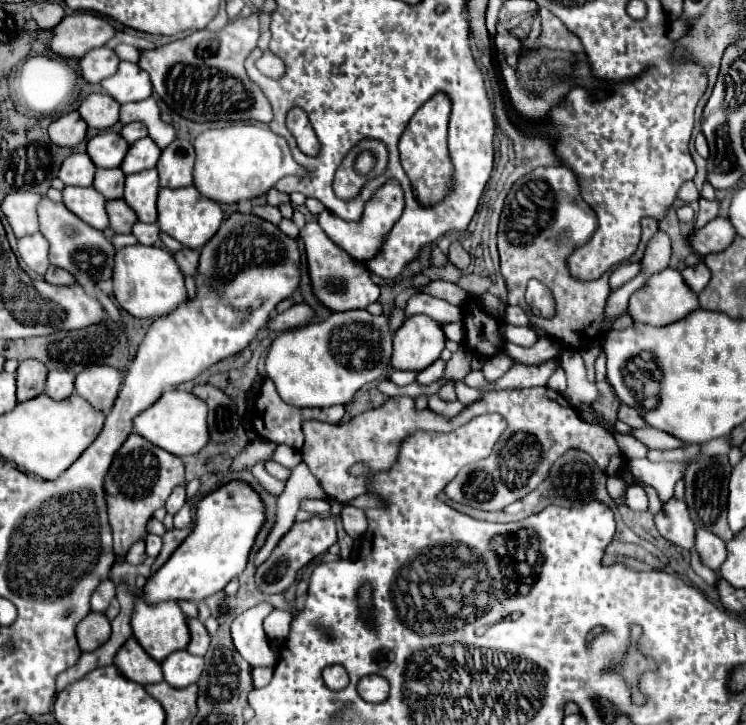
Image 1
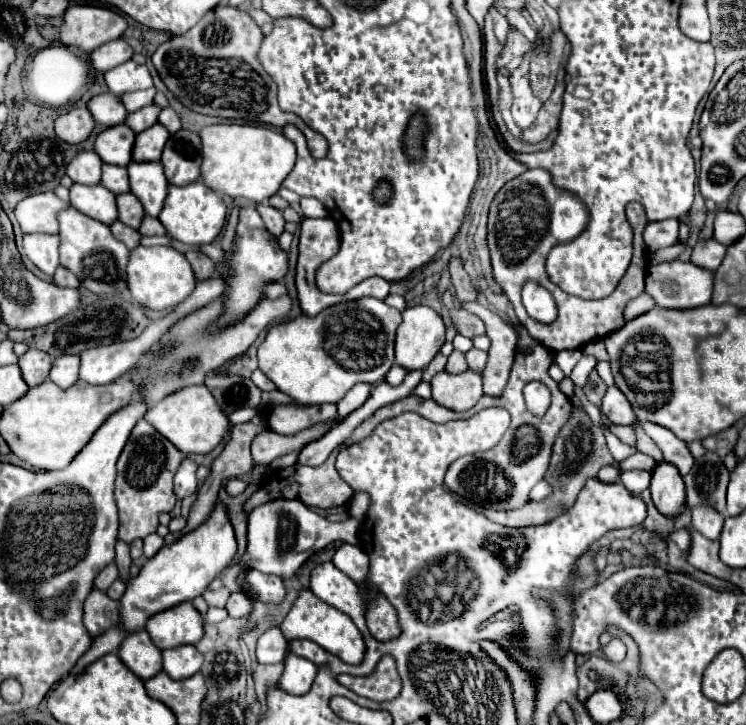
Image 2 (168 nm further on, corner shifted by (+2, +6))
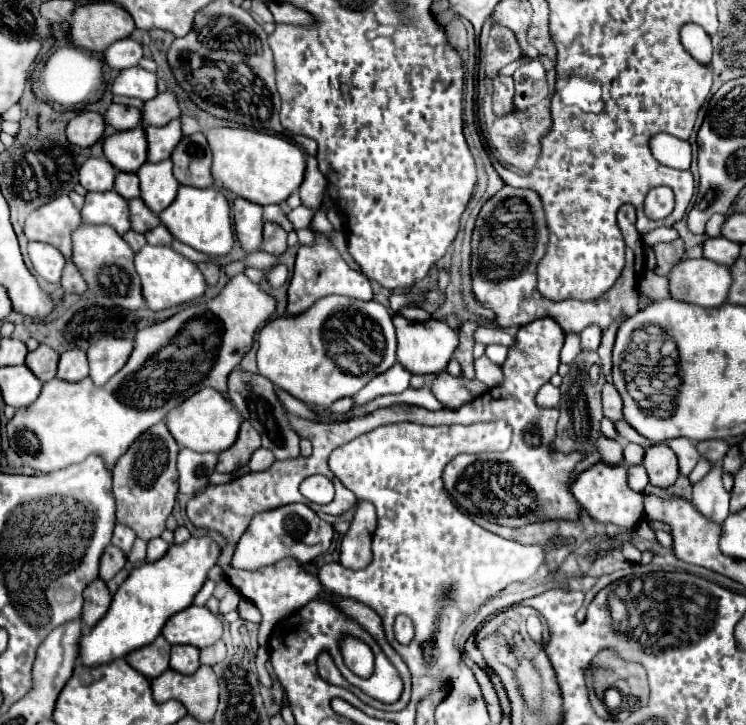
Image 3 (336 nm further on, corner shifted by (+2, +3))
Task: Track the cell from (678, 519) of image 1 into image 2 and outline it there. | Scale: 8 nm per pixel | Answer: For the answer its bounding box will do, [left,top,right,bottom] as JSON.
[650,461,686,517]

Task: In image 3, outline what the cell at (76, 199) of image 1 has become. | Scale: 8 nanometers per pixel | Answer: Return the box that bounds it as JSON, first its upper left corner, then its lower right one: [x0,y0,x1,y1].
[80,190,130,234]

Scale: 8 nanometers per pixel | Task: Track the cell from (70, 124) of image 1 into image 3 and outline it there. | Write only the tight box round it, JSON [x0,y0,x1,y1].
[66,112,106,148]

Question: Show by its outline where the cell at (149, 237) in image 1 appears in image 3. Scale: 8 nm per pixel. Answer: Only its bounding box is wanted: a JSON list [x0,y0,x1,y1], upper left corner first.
[146,224,172,246]

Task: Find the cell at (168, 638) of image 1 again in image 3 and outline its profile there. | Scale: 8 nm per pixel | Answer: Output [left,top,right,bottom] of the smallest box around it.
[162,606,222,648]

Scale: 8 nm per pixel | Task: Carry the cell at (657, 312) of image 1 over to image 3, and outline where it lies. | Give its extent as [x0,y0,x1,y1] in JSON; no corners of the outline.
[668,258,730,308]

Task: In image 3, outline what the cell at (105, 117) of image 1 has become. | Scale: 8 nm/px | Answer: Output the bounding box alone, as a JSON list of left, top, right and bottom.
[104,102,140,130]

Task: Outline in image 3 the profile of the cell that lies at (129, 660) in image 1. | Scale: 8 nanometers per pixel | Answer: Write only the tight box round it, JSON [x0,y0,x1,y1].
[126,636,170,680]

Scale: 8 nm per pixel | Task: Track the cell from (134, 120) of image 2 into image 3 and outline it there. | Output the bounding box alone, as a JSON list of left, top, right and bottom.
[142,92,180,128]

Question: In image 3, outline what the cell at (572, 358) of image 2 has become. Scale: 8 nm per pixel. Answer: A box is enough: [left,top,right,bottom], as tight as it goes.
[560,336,580,364]

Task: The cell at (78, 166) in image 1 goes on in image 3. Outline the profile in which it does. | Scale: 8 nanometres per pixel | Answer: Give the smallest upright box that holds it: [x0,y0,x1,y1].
[78,158,116,190]

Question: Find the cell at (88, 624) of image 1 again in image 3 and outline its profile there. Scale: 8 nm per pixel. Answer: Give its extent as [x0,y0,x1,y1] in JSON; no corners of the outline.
[82,578,112,628]

